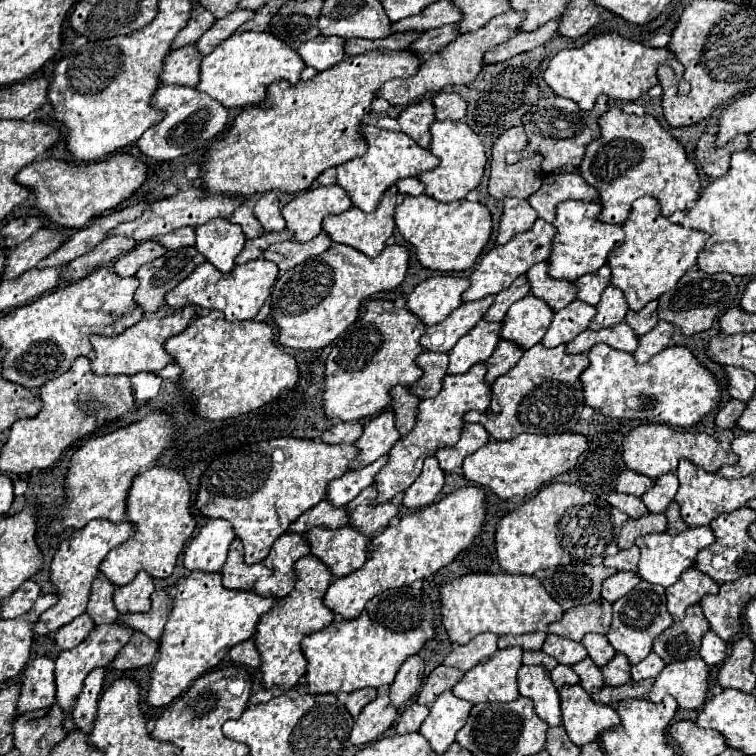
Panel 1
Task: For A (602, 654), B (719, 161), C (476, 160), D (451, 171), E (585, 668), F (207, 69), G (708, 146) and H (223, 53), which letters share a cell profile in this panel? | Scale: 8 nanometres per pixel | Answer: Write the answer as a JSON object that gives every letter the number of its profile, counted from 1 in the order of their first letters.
{"A":1,"B":2,"C":3,"D":3,"E":4,"F":5,"G":2,"H":5}

